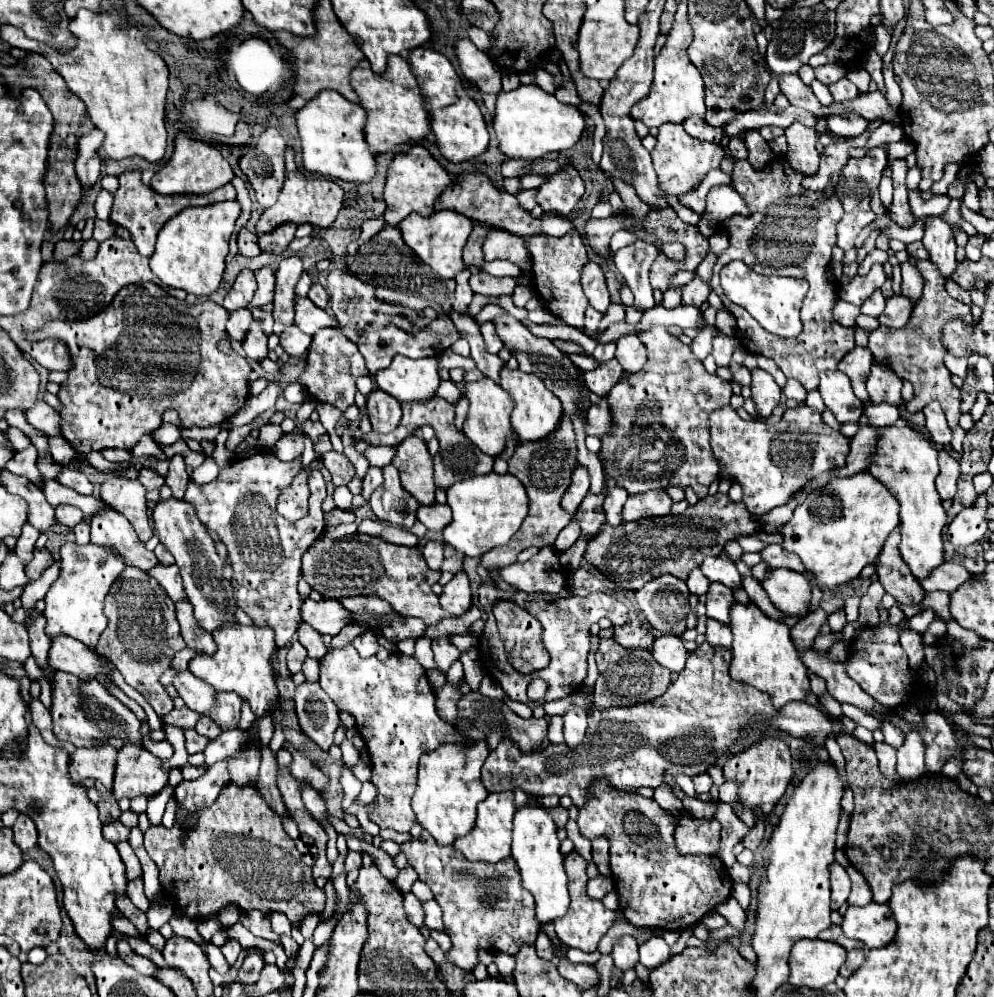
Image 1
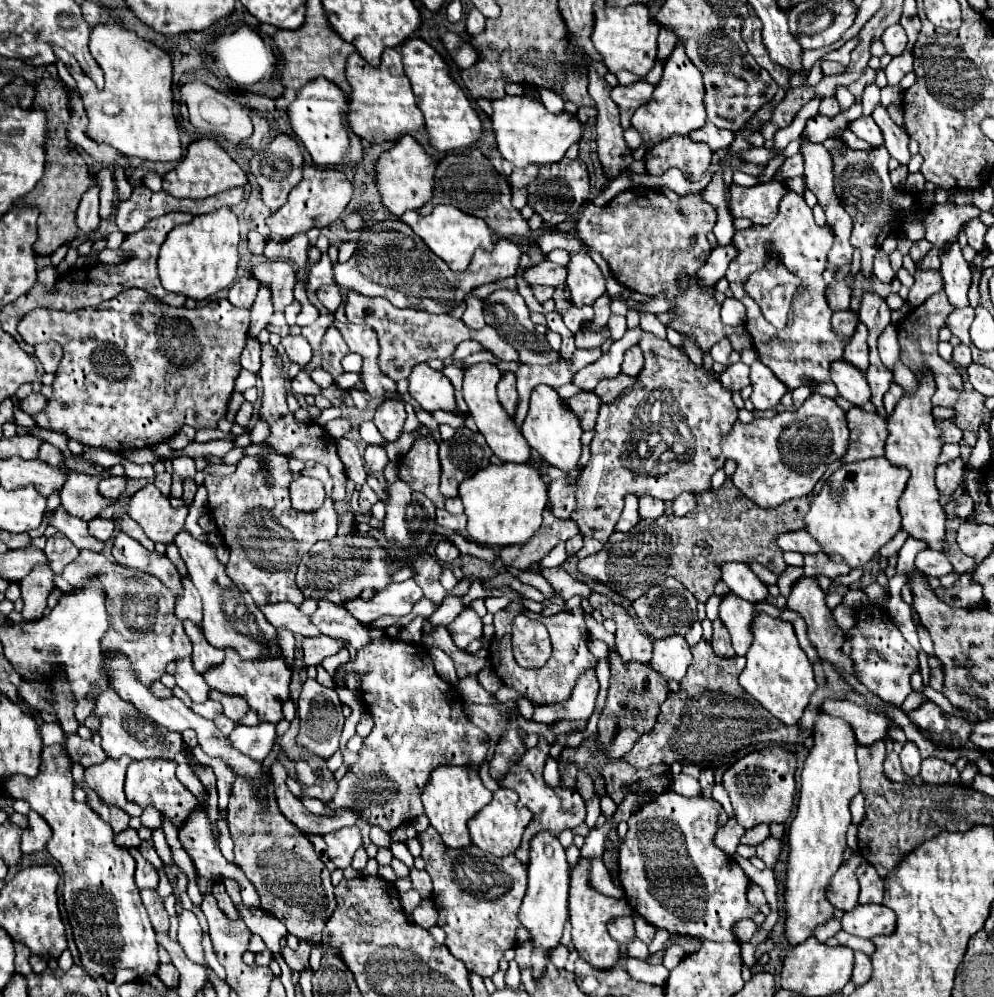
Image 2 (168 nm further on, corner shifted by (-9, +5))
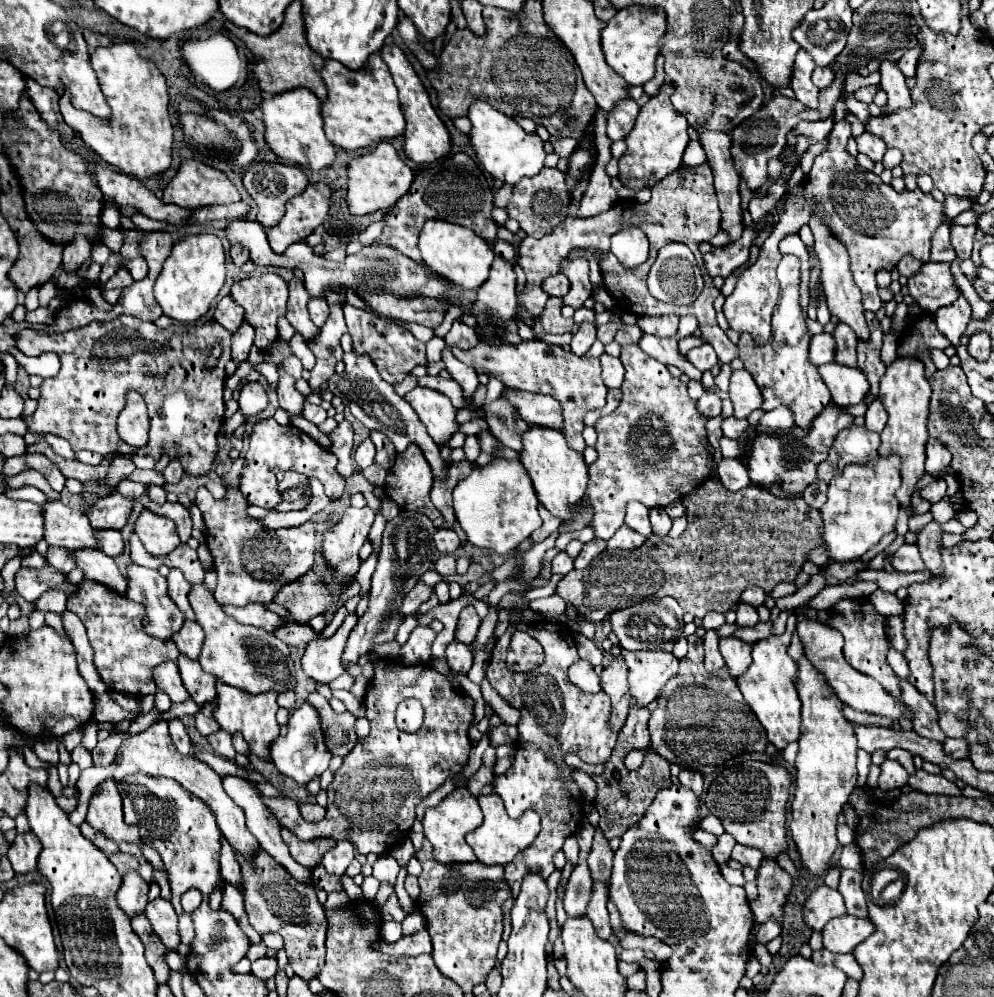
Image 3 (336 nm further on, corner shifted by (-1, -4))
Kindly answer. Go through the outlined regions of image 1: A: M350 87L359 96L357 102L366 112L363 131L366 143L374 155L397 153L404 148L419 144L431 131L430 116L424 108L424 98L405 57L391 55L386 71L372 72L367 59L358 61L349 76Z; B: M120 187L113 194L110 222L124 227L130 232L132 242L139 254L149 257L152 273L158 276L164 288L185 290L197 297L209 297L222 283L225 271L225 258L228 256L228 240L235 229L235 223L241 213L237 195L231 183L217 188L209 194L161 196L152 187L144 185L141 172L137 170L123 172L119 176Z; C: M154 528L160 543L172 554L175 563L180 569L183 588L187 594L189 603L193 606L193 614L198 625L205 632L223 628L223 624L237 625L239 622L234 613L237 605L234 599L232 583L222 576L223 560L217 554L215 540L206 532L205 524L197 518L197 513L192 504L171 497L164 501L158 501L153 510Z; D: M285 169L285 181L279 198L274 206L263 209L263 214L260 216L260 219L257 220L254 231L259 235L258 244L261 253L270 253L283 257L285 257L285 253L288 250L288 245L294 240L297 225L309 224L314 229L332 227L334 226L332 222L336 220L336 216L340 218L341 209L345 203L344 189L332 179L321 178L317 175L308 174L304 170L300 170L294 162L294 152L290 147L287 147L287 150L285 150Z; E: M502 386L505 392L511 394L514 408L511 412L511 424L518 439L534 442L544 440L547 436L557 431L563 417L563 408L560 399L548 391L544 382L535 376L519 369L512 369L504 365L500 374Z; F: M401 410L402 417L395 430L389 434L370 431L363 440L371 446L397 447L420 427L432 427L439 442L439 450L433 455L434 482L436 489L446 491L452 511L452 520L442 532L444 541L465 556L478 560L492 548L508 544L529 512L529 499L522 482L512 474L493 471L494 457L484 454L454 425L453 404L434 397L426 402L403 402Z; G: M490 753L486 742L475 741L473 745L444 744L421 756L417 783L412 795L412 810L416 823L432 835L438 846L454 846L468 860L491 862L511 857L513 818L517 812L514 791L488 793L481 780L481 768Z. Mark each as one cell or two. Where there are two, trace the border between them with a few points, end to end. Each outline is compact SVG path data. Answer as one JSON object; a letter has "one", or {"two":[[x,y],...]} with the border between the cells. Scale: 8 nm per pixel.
{"A":"one","B":{"two":[[236,201],[224,200],[182,209],[159,229],[156,234],[153,252],[148,256]]},"C":"one","D":{"two":[[296,225],[291,222],[282,223],[272,231],[259,235]]},"E":"one","F":{"two":[[492,471],[466,477],[455,482],[446,491]]},"G":{"two":[[489,793],[476,806],[473,826],[466,833],[460,835],[453,844]]}}

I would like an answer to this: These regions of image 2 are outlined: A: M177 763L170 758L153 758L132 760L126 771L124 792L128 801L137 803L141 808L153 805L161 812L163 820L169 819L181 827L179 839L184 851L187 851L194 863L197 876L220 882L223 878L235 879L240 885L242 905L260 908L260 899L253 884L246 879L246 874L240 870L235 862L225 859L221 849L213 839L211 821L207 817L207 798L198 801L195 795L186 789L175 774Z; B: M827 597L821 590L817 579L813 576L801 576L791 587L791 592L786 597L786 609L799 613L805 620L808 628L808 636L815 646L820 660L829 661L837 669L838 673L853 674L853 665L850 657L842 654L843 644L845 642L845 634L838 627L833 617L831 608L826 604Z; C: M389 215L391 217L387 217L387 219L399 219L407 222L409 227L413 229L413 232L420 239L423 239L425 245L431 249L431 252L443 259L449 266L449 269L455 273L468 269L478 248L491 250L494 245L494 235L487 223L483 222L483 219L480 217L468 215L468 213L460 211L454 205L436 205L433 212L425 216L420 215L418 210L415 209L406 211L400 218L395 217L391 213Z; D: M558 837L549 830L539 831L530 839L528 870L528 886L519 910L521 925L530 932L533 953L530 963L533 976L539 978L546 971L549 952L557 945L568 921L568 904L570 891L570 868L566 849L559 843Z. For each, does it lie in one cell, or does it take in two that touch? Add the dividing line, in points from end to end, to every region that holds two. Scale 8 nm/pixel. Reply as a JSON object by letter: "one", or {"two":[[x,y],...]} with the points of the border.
{"A":{"two":[[198,801],[188,814],[181,826]]},"B":"one","C":"one","D":"one"}

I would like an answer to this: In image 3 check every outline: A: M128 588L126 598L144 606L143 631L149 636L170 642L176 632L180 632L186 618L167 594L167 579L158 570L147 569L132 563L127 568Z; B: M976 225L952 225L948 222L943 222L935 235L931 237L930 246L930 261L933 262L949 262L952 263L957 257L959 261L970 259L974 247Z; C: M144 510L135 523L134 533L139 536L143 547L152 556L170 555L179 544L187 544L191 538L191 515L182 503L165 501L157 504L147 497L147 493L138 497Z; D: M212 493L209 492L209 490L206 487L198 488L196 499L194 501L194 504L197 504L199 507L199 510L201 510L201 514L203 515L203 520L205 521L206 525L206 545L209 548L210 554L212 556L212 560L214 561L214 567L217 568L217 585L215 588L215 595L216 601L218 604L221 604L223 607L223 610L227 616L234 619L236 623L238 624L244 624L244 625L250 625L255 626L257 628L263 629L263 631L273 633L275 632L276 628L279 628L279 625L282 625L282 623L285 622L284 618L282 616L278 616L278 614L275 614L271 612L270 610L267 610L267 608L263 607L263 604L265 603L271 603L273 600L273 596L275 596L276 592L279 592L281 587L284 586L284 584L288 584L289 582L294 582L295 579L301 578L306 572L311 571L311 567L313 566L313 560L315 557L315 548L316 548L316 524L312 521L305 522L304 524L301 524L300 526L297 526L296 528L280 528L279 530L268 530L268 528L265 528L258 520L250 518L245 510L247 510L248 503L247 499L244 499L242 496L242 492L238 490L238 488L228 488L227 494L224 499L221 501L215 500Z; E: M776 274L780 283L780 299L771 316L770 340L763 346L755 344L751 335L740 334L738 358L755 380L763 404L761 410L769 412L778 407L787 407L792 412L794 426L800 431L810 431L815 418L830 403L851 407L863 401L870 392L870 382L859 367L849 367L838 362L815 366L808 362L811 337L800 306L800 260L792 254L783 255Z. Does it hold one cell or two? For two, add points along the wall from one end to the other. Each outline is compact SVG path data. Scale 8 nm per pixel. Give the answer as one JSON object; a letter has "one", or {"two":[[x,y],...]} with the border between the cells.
{"A":"one","B":{"two":[[951,224],[949,240],[956,256]]},"C":{"two":[[144,509],[168,517],[175,524],[175,531],[182,542]]},"D":{"two":[[222,605],[228,603],[241,606],[250,602],[257,602],[262,605]]},"E":{"two":[[818,367],[819,378],[827,388],[832,402]]}}

